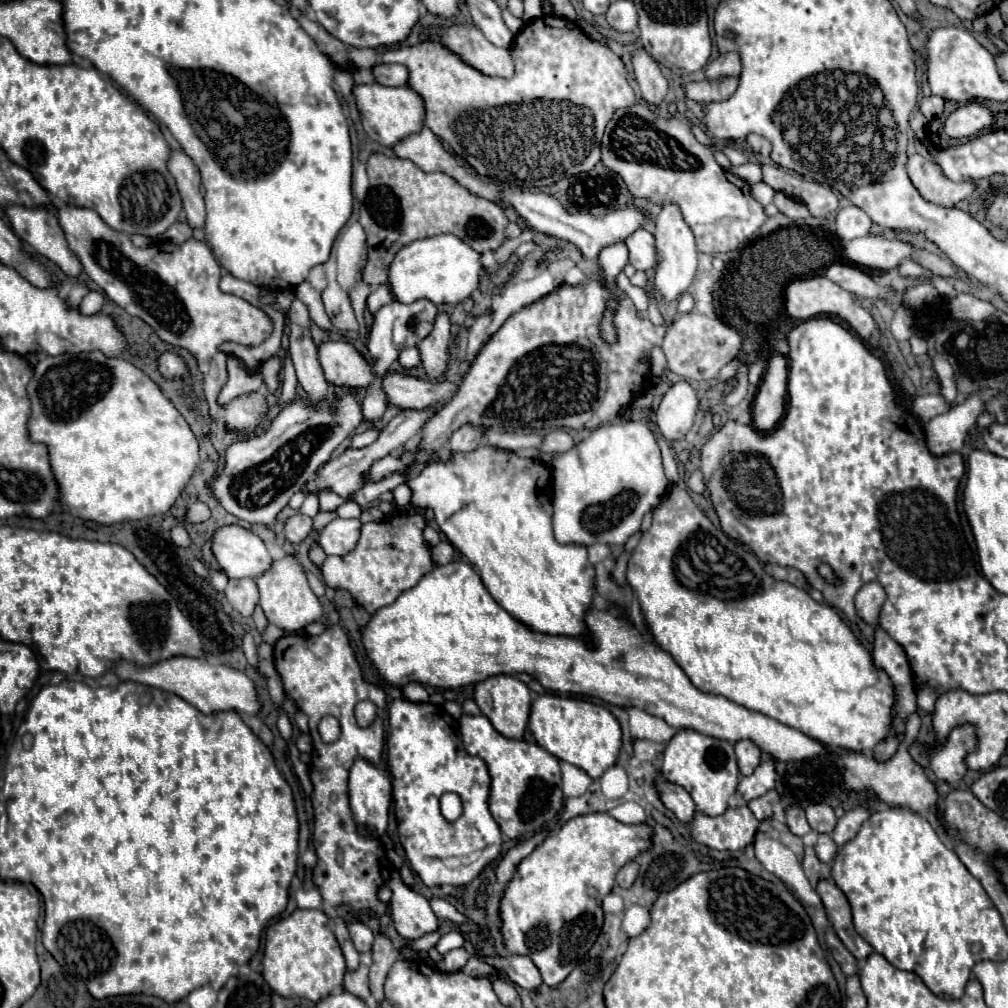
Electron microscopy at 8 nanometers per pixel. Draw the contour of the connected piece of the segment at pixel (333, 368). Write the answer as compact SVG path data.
M324 341L318 345L318 361L332 387L370 389L378 379L372 363L348 341Z

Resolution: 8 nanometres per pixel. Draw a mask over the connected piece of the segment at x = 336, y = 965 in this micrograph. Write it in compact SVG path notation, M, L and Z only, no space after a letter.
M296 909L292 915L276 921L266 931L264 947L264 979L272 991L282 997L302 997L320 1001L342 985L346 961L332 933L330 919L320 909Z

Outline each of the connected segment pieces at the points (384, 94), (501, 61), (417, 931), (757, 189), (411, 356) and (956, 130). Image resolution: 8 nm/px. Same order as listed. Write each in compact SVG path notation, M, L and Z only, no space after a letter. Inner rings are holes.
M360 83L352 89L356 99L356 109L360 113L364 131L370 139L378 141L380 145L392 147L396 141L404 139L410 133L420 131L424 119L424 105L422 99L410 87L386 87L380 83Z
M456 23L442 37L440 43L452 49L468 65L492 77L512 77L514 61L510 49L492 45L476 25Z
M398 871L392 873L386 885L392 889L392 921L404 939L418 939L424 933L438 929L438 919L430 909L430 901L414 891L410 885L406 885Z
M756 183L756 185L752 185L752 187L750 187L750 193L752 193L752 197L754 197L758 203L762 203L762 205L772 203L772 197L774 197L774 189L772 189L770 185L766 185L766 183Z
M412 347L412 349L404 349L404 351L400 353L398 361L400 361L400 365L402 365L402 367L412 369L412 367L420 365L420 353L418 353L418 349L416 349L416 347Z
M968 103L960 109L956 109L944 125L946 135L950 137L972 137L974 133L980 133L982 129L988 129L992 125L992 113L982 107L980 103Z

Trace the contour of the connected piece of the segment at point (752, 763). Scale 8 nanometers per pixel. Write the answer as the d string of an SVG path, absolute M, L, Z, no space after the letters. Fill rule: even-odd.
M738 741L738 743L734 745L734 749L736 749L740 773L742 773L744 777L752 775L754 769L756 769L756 767L760 765L760 761L762 761L760 749L758 749L752 741Z

